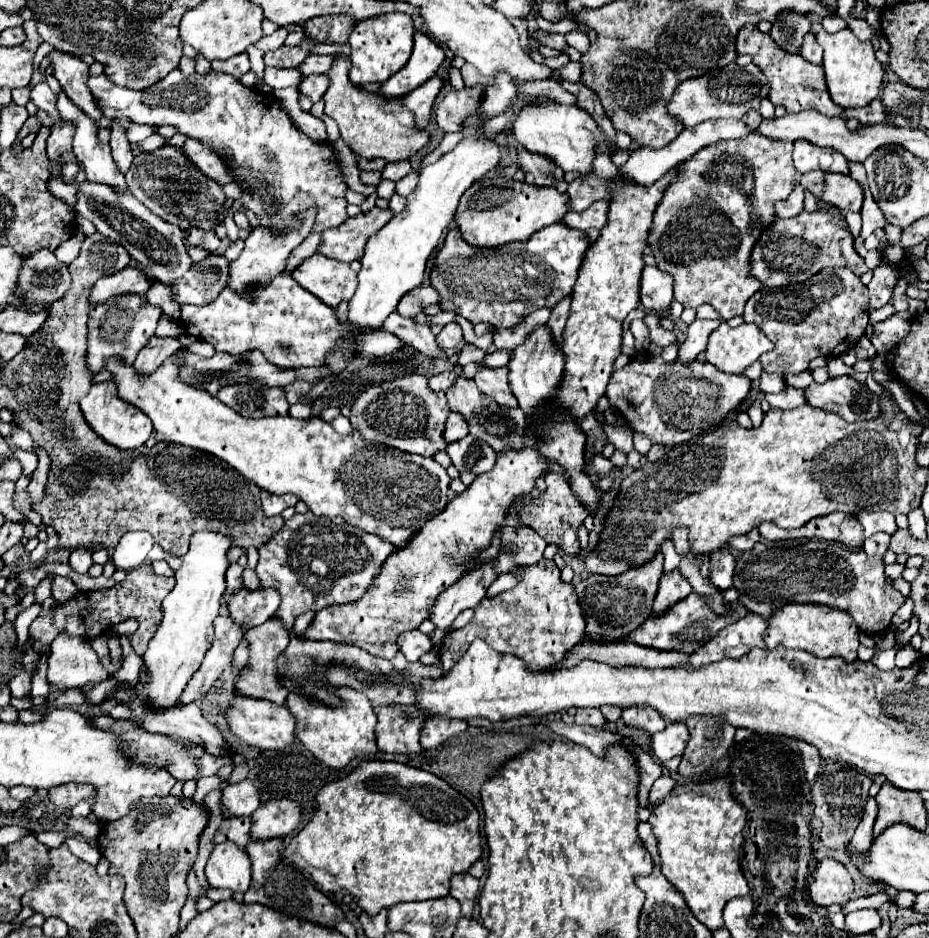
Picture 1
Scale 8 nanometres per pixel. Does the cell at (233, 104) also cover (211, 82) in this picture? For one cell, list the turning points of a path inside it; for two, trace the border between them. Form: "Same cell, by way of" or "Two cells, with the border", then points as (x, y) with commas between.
Same cell, by way of (229, 87)

